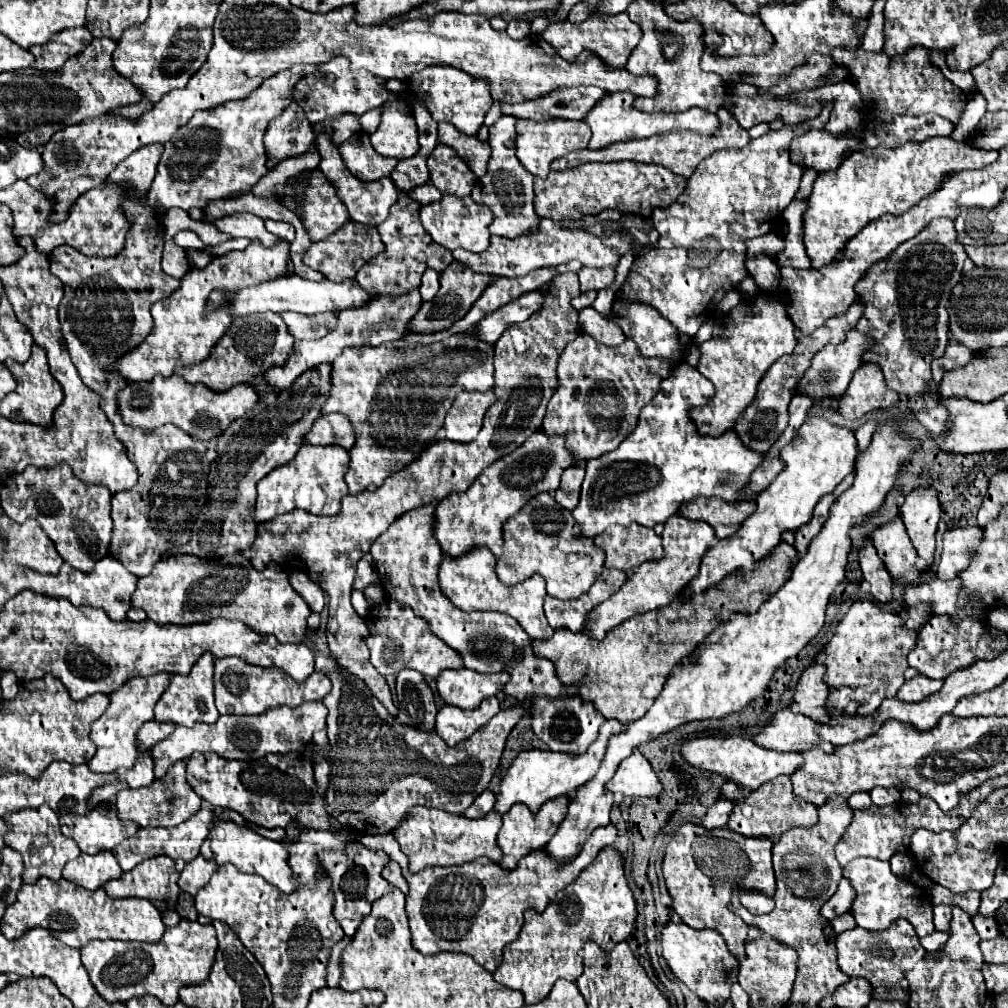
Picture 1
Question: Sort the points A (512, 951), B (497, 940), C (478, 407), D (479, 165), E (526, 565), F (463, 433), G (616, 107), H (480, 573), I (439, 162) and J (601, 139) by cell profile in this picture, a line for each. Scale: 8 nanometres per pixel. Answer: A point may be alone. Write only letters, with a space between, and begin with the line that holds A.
A
B
C F
D
E
G J
H
I

